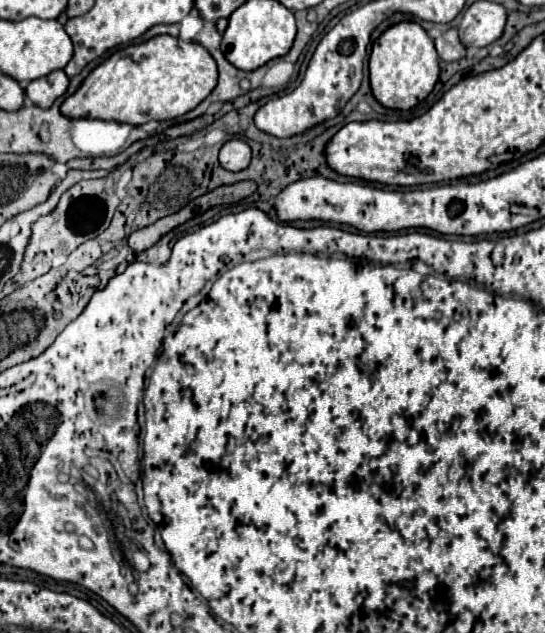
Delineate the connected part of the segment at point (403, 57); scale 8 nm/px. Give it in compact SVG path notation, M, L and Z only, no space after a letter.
M397 22L389 26L375 42L369 56L369 74L373 96L387 108L409 110L423 102L439 80L439 56L433 40L417 22Z

